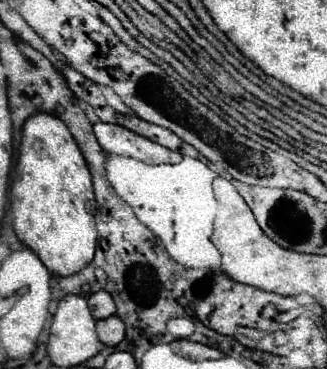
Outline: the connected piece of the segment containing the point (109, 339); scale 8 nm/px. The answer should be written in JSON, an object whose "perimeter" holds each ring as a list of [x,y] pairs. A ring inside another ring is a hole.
{"perimeter":[[[117,316],[103,318],[97,322],[97,334],[105,346],[117,346],[125,338],[125,324]]]}

